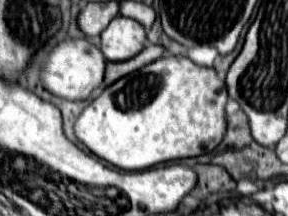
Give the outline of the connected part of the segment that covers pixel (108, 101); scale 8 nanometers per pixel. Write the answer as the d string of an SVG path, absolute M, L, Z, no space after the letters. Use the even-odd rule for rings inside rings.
M167 55L141 67L139 71L133 71L121 77L113 85L105 87L81 111L73 131L75 131L75 137L103 161L125 171L141 171L141 169L149 169L153 165L175 161L175 159L199 157L215 149L221 143L227 129L225 111L223 111L225 103L227 103L225 83L219 79L215 69L199 67L187 57L179 59L179 57ZM211 109L213 109L213 143L211 143Z

